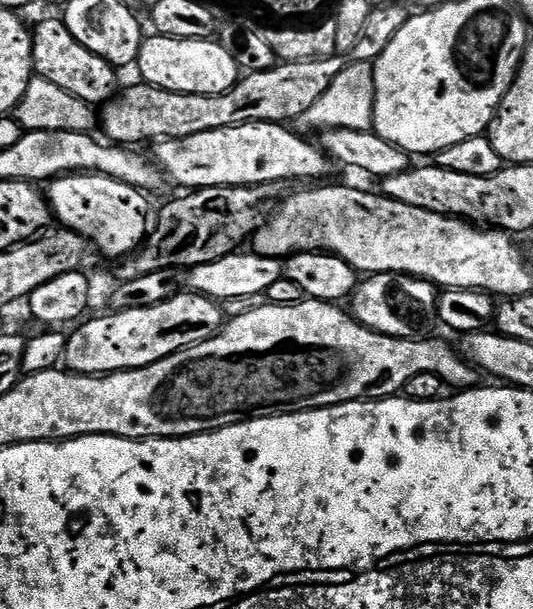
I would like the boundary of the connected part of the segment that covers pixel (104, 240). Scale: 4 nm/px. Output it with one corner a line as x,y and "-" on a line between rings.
65,174
55,179
48,188
46,197
55,221
61,227
78,232
87,242
91,242
99,253
101,250
108,258
123,260
143,243
146,237
144,213
148,210
148,202
144,198
147,197
130,184
107,178
105,174

